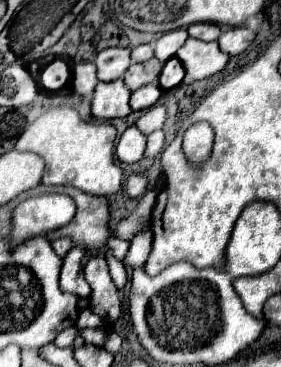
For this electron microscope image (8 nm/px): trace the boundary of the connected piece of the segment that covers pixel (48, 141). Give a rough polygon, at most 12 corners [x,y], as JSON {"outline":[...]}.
{"outline":[[50,108],[16,150],[44,158],[42,184],[92,196],[122,186],[114,126]]}

